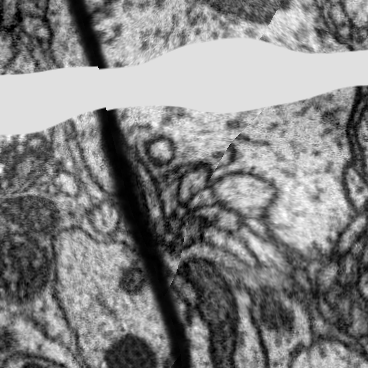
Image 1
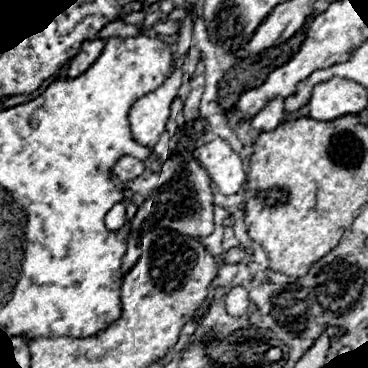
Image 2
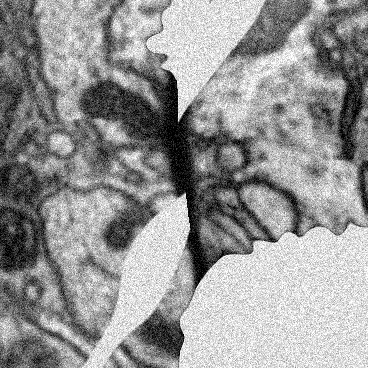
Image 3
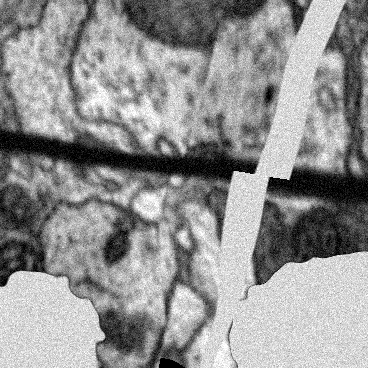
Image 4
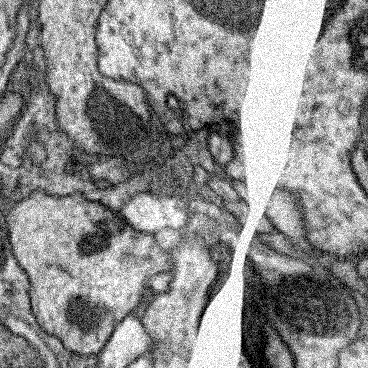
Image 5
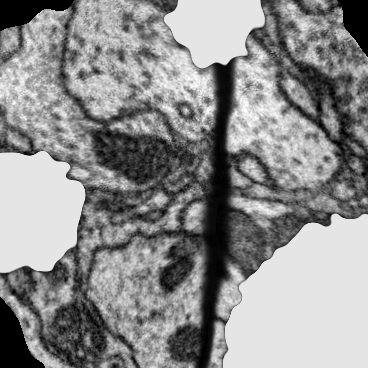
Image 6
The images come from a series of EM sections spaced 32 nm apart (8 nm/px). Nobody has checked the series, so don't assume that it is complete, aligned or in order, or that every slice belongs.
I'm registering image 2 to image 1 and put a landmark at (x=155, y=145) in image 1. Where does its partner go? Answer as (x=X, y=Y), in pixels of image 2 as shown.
(x=113, y=223)

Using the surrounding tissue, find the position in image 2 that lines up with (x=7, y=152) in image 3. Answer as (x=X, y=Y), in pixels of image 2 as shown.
(x=270, y=336)

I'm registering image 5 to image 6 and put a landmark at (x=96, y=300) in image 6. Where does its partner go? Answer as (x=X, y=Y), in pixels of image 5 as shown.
(x=12, y=225)

